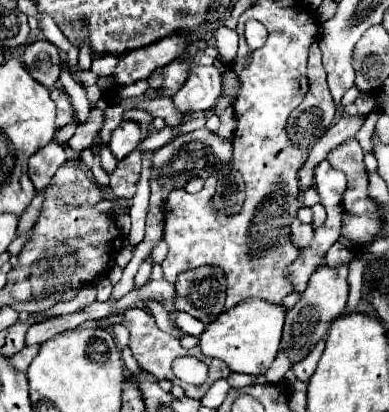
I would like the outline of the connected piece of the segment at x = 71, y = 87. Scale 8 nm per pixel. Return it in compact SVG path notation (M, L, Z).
M62 71L60 79L58 79L60 87L70 95L72 99L72 105L76 109L76 117L78 117L79 123L82 125L84 121L88 119L88 113L90 113L90 101L86 97L86 89L82 85L78 85L68 71Z

